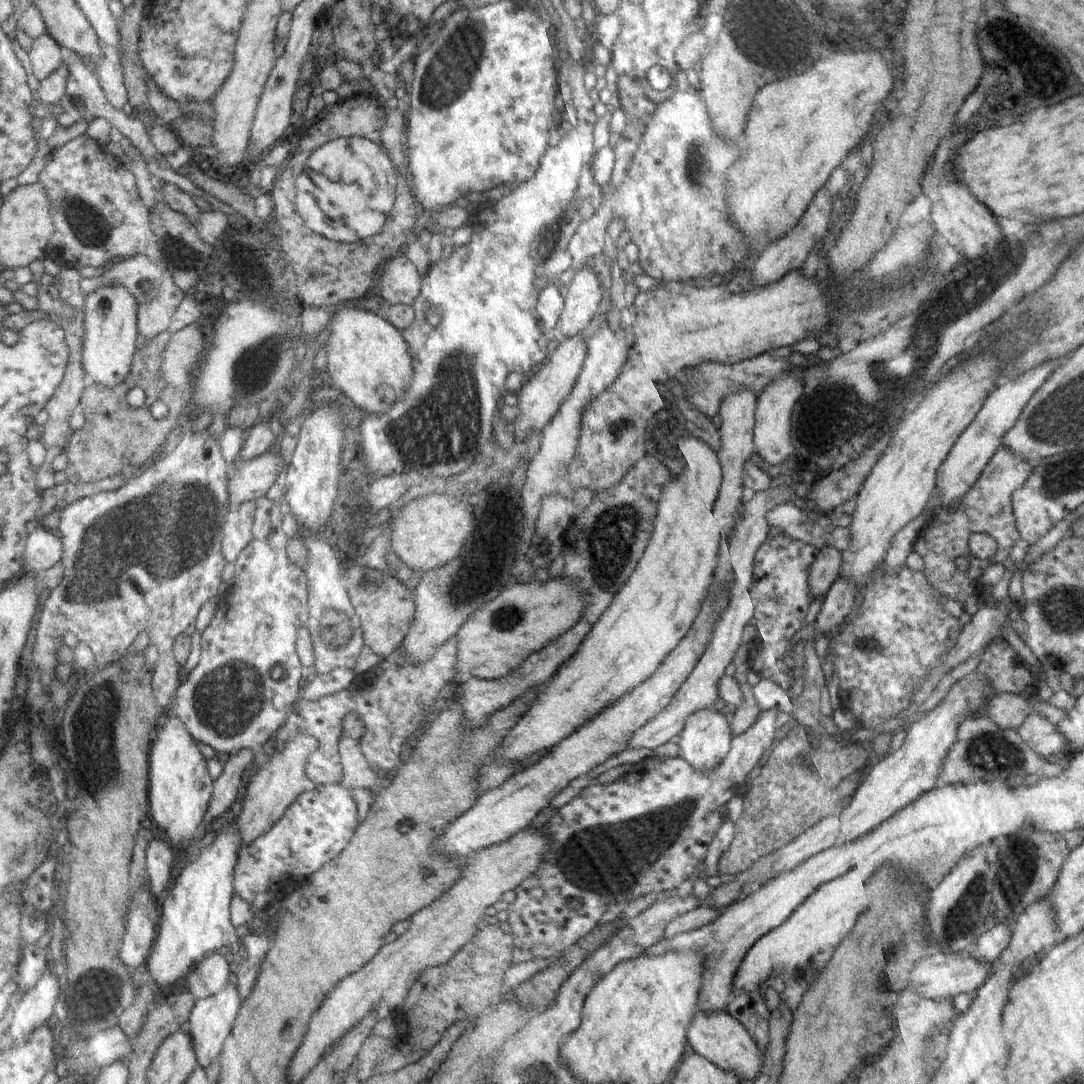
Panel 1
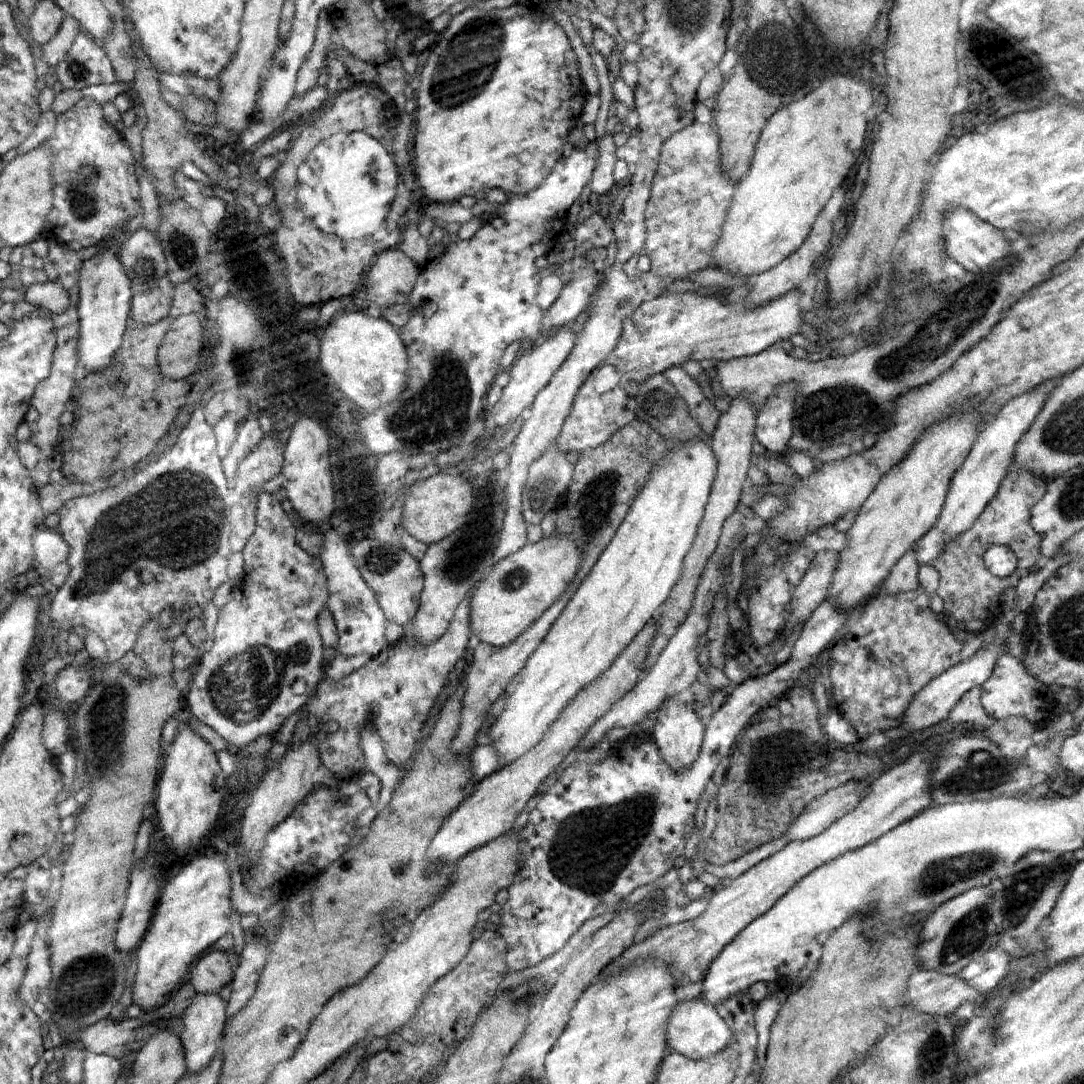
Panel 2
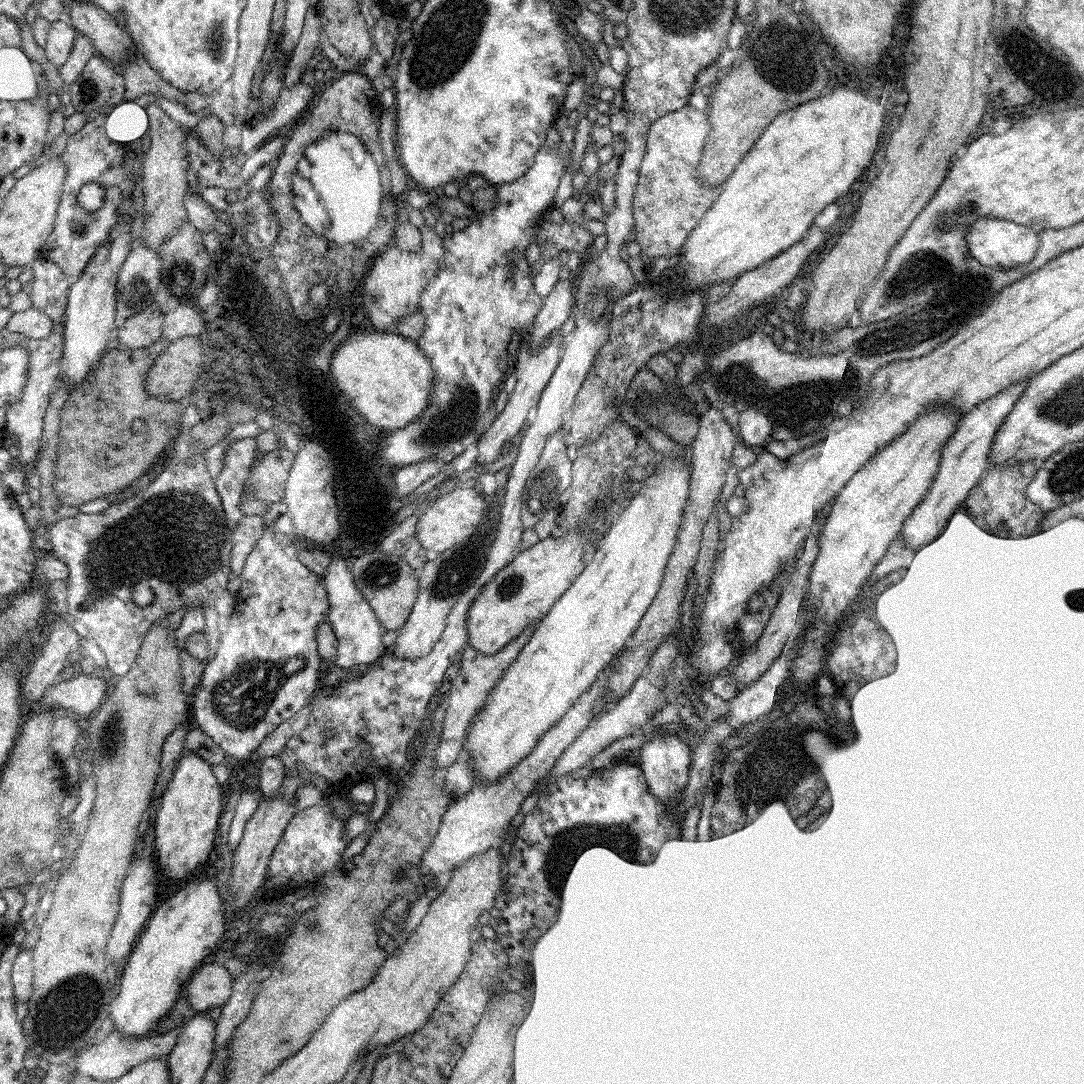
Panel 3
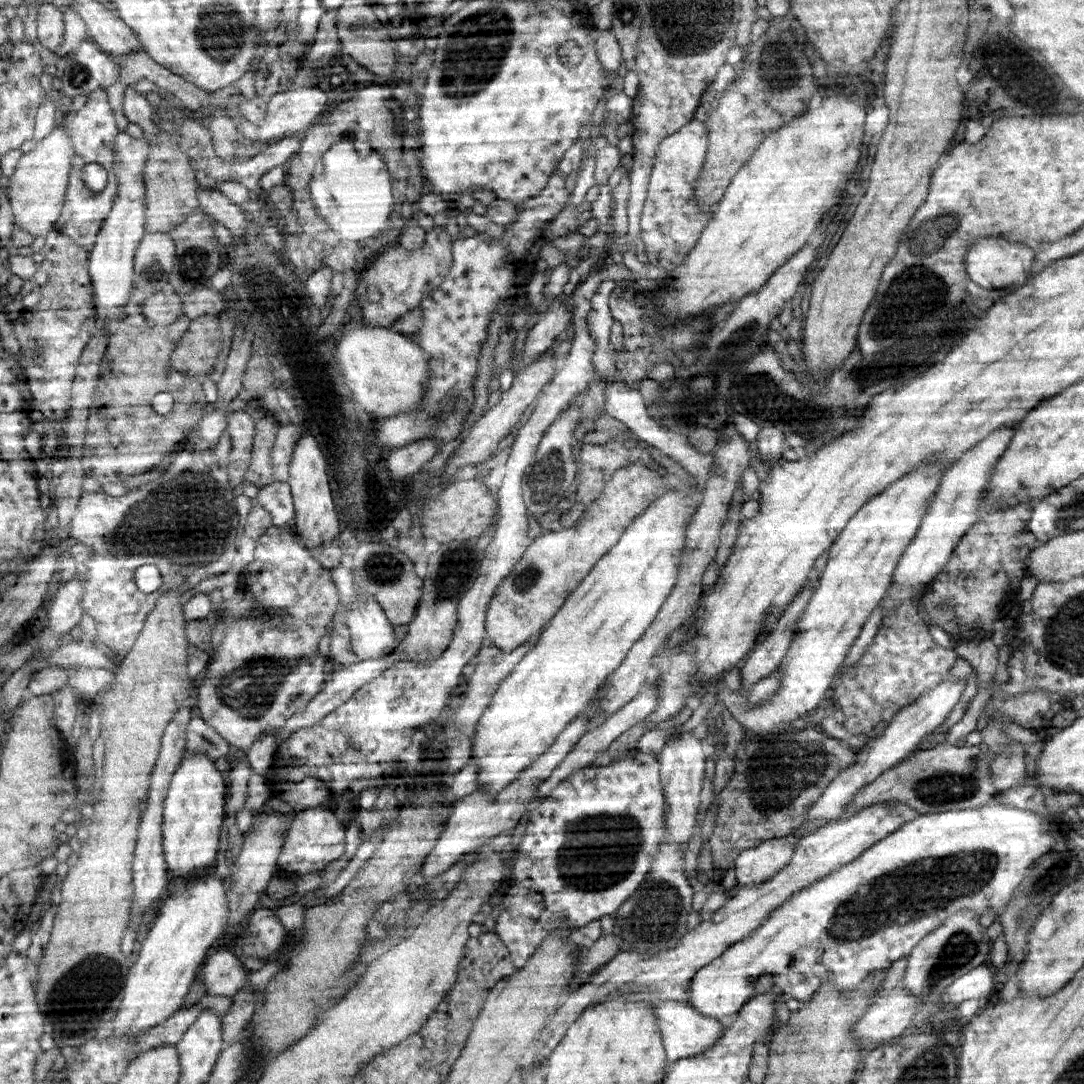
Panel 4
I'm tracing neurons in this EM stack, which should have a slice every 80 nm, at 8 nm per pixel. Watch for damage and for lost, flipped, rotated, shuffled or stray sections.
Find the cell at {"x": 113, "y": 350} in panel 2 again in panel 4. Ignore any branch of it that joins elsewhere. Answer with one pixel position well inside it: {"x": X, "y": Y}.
{"x": 112, "y": 261}

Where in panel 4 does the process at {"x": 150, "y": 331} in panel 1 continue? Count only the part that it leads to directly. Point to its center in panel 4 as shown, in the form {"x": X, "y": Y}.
{"x": 162, "y": 309}

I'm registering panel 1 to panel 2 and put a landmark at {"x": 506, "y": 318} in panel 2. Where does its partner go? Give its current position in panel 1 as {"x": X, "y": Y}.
{"x": 511, "y": 331}

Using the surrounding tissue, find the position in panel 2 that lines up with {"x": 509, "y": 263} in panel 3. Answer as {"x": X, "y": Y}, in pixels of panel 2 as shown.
{"x": 514, "y": 271}

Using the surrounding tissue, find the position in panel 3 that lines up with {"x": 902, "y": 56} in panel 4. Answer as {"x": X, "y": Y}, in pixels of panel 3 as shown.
{"x": 924, "y": 50}

